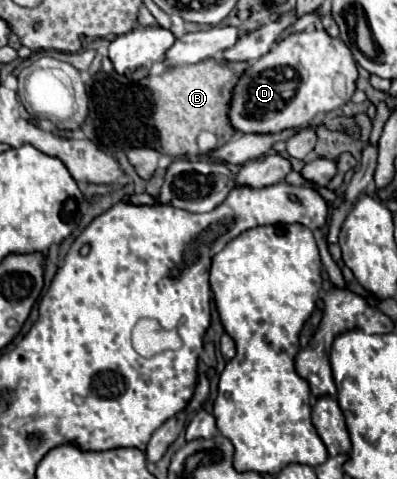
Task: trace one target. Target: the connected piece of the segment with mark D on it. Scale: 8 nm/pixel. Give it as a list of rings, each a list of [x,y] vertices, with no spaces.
[[[323,28],[291,34],[241,74],[229,102],[229,122],[239,134],[279,134],[287,128],[301,128],[315,116],[347,104],[355,92],[355,80],[353,54],[339,38],[331,38]]]

